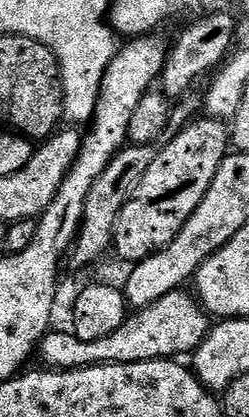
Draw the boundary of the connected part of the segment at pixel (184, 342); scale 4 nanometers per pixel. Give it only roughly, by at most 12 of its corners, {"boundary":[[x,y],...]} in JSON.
{"boundary":[[183,289],[102,339],[48,332],[48,370],[194,354],[211,321]]}

